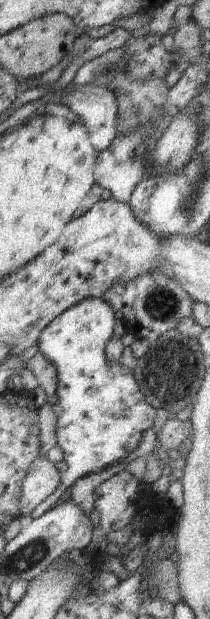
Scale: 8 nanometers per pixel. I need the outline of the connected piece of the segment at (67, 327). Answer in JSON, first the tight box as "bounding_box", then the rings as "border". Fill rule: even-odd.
{"bounding_box":[20,297,156,526],"border":[[[101,297],[80,300],[68,308],[61,316],[55,317],[39,335],[39,352],[43,353],[57,371],[57,402],[53,405],[56,416],[56,439],[65,453],[67,470],[60,473],[61,484],[56,491],[34,508],[30,516],[21,516],[20,523],[27,526],[44,512],[55,507],[67,496],[70,486],[82,476],[102,471],[104,468],[127,458],[139,445],[144,432],[153,427],[156,408],[143,396],[139,384],[130,369],[121,363],[110,363],[106,357],[106,344],[113,337],[115,311]]]}

